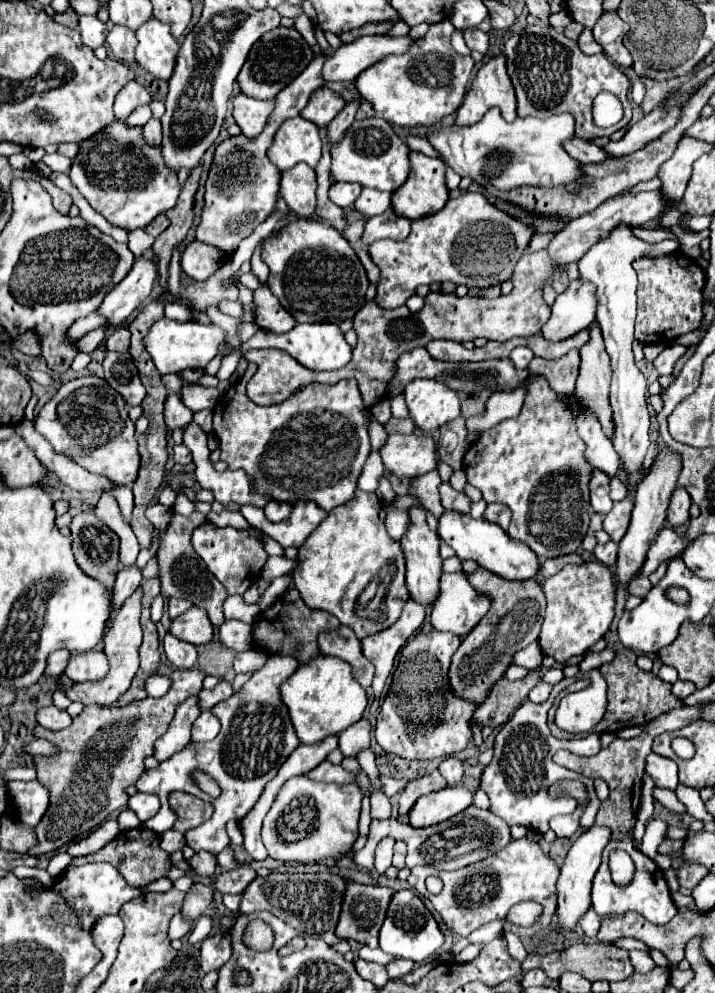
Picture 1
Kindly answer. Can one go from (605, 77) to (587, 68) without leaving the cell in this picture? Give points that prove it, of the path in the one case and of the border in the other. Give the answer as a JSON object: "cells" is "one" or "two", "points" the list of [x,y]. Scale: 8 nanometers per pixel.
{"cells":"one","points":[[598,72]]}

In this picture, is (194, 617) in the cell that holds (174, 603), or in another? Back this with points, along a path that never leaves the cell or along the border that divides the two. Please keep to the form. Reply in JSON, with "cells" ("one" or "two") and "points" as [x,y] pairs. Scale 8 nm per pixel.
{"cells":"two","points":[[172,619],[176,617],[176,615],[183,614],[183,612],[186,612],[189,608],[191,608],[191,606],[194,605]]}

